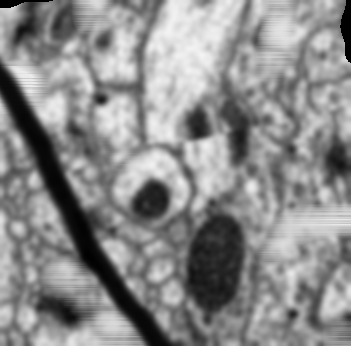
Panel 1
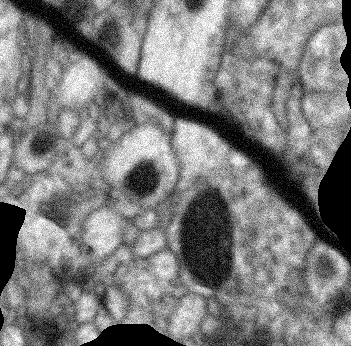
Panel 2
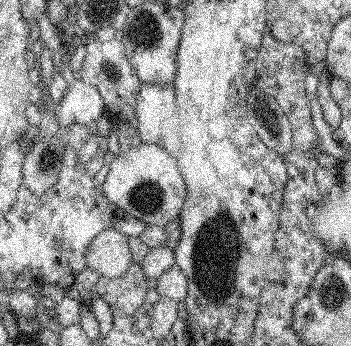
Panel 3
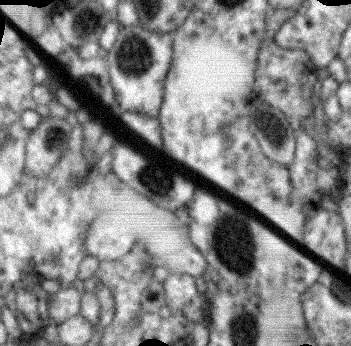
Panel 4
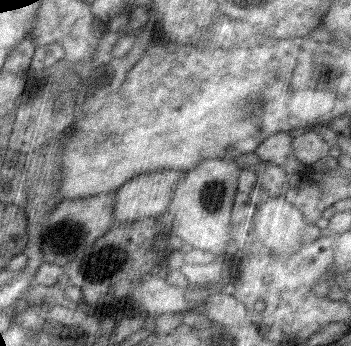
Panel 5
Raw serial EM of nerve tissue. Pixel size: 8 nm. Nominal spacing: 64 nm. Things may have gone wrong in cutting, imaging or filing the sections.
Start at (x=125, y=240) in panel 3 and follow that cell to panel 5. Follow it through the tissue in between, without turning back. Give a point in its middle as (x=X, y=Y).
(x=281, y=225)

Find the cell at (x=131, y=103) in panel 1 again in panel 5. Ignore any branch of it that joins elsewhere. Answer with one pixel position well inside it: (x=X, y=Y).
(x=145, y=195)

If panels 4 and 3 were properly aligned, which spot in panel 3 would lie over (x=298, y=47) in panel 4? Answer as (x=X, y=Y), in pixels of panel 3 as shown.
(x=290, y=40)

